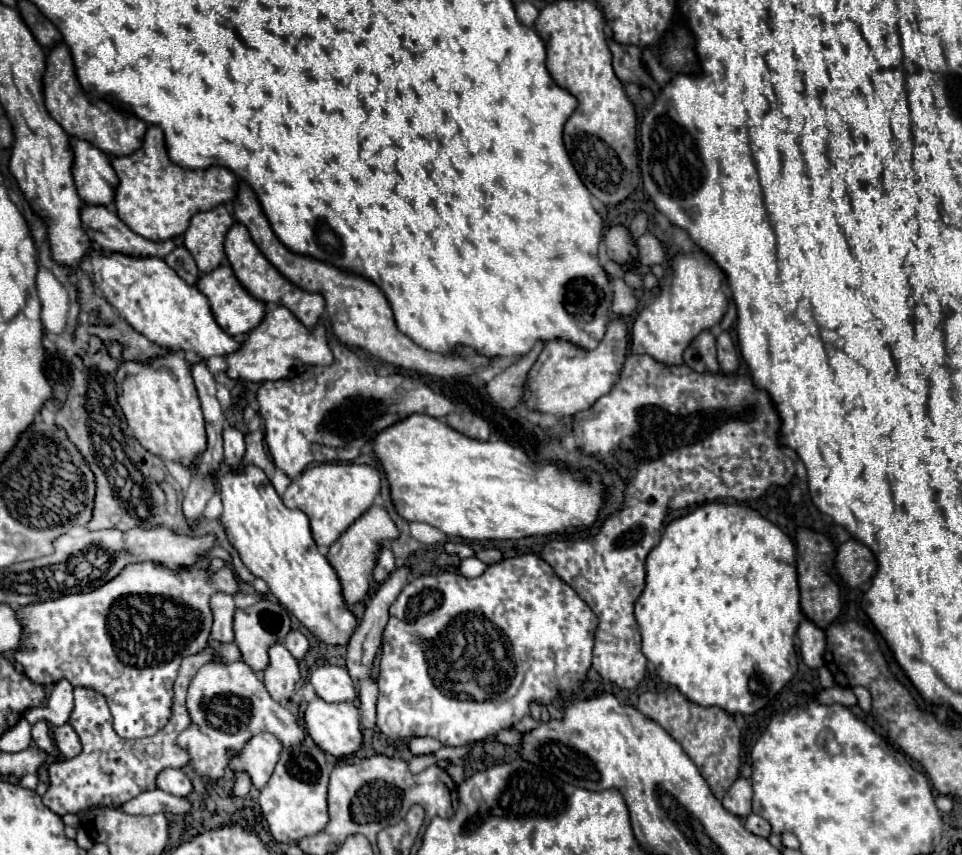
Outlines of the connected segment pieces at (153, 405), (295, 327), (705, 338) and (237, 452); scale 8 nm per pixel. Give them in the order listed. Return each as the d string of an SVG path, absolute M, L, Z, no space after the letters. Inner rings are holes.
M182 350L154 356L148 364L136 360L120 362L114 382L118 404L128 420L128 428L132 428L132 434L148 452L188 466L206 450L204 416L186 354Z
M274 306L266 312L264 320L246 334L240 348L224 356L224 360L228 362L228 378L244 382L266 382L284 378L290 368L298 364L330 364L332 352L326 342L326 328L318 326L314 332L308 332L288 308Z
M702 332L700 336L696 336L696 340L692 340L692 344L684 352L684 362L696 372L720 372L716 360L716 338L712 336L712 332Z
M228 426L224 432L224 462L236 468L244 456L244 434L236 426Z

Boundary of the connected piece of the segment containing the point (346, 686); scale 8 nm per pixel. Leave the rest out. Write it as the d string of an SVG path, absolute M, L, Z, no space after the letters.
M324 664L310 674L310 684L326 702L346 702L356 698L356 688L346 666Z

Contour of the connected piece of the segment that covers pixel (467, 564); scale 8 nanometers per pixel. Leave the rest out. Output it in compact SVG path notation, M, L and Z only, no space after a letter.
M466 558L466 560L462 560L462 564L460 564L460 574L462 574L462 576L468 576L468 578L476 578L476 576L480 576L484 570L486 570L486 564L484 564L482 560L478 560L478 558Z

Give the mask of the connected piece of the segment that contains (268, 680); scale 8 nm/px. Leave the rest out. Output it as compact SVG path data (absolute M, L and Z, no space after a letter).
M274 642L268 648L270 664L264 670L264 686L274 700L284 700L294 694L294 686L300 678L296 658L288 652L282 642Z

